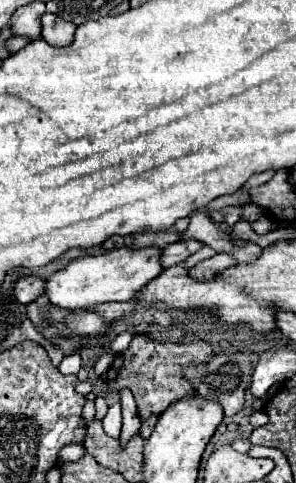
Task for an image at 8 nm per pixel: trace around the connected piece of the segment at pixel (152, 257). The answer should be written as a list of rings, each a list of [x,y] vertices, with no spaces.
[[[120,248],[106,254],[90,254],[70,262],[64,270],[56,272],[46,286],[50,302],[64,310],[86,310],[102,302],[128,302],[150,280],[154,280],[164,268],[160,264],[162,248]]]

